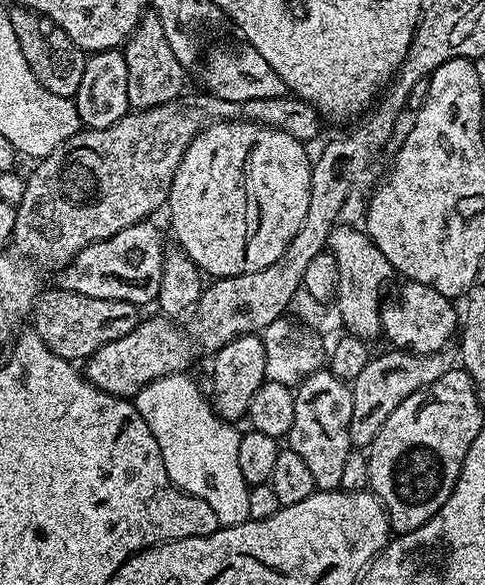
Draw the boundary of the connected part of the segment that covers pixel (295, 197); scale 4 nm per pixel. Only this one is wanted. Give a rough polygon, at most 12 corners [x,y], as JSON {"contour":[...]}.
{"contour":[[209,124],[167,201],[209,278],[263,270],[311,202],[311,152]]}

